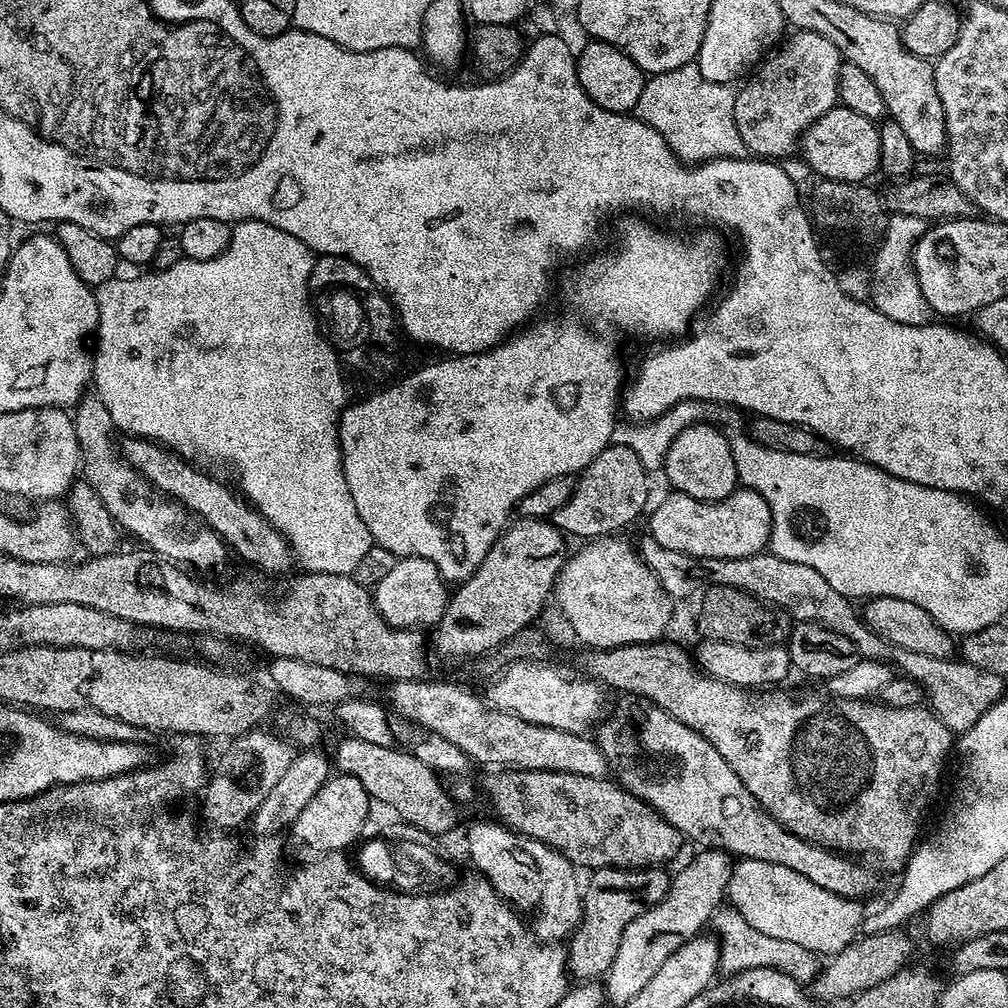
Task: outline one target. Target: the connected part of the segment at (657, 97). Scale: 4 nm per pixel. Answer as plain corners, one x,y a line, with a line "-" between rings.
696,62
649,75
644,81
642,98
634,109
636,119
654,126
678,159
686,164
705,160
735,160
745,155
742,134
734,122
737,89
729,84
707,81

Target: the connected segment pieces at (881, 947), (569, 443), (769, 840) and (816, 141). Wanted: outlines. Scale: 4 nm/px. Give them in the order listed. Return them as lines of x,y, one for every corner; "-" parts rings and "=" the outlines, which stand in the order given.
900,928
872,930
869,936
861,935
851,944
846,945
821,967
815,980
810,984
811,995
820,1002
823,1000
847,1001
857,993
870,990
870,986
878,986
878,982
886,982
886,978
901,972
911,961
908,960
911,956
912,940
904,930
=
632,220
620,232
620,249
617,250
616,256
596,256
593,260
586,261
573,274
572,280
565,282
564,304
568,307
568,312
554,317
553,320
537,319
531,326
509,335
501,344
494,345
489,352
440,358
444,360
424,364
421,368
414,369
409,376
401,375
392,382
397,384
366,397
361,404
349,403
340,414
342,466
346,474
346,486
350,486
350,498
354,498
354,506
358,506
358,518
366,522
366,530
370,530
373,541
379,547
381,544
386,551
393,552
393,557
417,556
434,562
434,566
438,566
438,574
442,574
442,578
449,585
456,586
470,579
478,570
482,558
486,558
490,546
494,546
496,537
509,523
508,515
514,512
520,500
526,498
526,494
530,494
530,490
550,482
550,478
576,476
583,472
590,466
590,462
598,458
598,454
602,454
602,450
612,443
612,431
618,423
616,412
618,416
622,408
622,385
625,383
624,372
620,369
620,356
616,353
616,336
612,333
612,324
618,331
633,332
636,336
683,337
693,323
692,316
699,317
705,311
704,303
707,302
708,295
715,290
723,268
724,260
720,257
718,237
711,236
708,232
700,232
693,240
679,240
676,236
655,232
650,225
643,224
640,220
=
628,698
625,701
616,712
617,720
609,719
601,723
600,733
598,728
594,739
608,760
611,775
620,787
626,789
631,796
637,796
653,812
674,825
681,837
688,839
689,836
694,843
700,844
698,846
701,849
719,849
736,858
790,866
790,870
798,870
802,878
810,878
814,886
822,886
822,890
830,890
830,894
844,896
848,900
863,901
864,896
875,890
877,873
867,863
851,855
834,852
831,848
810,844
795,836
793,832
787,832
771,814
756,803
756,799
750,794
750,790
746,790
738,774
734,774
726,758
722,758
722,754
714,750
714,746
705,736
678,722
670,713
662,711
657,704
649,704
643,698
=
837,106
822,114
818,122
804,131
798,152
820,180
841,180
851,184
864,182
869,179
867,176
877,175
880,167
880,129
877,121

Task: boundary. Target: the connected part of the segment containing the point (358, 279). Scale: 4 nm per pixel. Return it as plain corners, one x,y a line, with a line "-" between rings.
317,255
310,274
308,294
331,343
337,353
346,357
347,367
351,371
353,368
354,371
361,372
364,376
373,376
376,380
383,376
397,375
396,367
400,364
396,357
398,320
394,315
392,301
374,283
372,277
364,273
364,269
341,256

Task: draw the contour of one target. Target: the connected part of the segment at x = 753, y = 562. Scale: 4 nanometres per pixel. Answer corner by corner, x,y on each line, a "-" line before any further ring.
644,534
640,544
638,540
638,551
673,601
680,602
687,596
699,597
713,588
737,588
769,606
775,606
781,613
791,616
793,621
812,621
846,637
863,659
883,660
901,677
914,681
926,697
926,704
928,702
932,707
931,715
943,722
953,734
970,730
970,726
974,726
978,718
982,718
982,714
986,714
986,710
990,710
990,706
997,704
1005,695
1005,681
998,674
966,664
963,659
930,658
930,654
914,654
893,644
878,642
861,613
852,609
853,601
838,594
838,590
834,590
834,586
830,586
818,570
802,566
802,562
786,562
771,554
746,558
698,558
678,550
666,550
666,546
659,544
651,534

